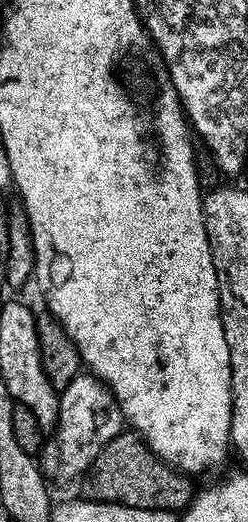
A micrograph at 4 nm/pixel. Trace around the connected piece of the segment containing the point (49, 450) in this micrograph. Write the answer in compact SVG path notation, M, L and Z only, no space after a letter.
M79 372L72 384L68 384L68 388L60 392L58 425L40 451L40 465L47 475L55 474L58 478L85 475L94 465L96 456L108 444L108 440L123 433L123 430L122 410L112 391L93 374Z

